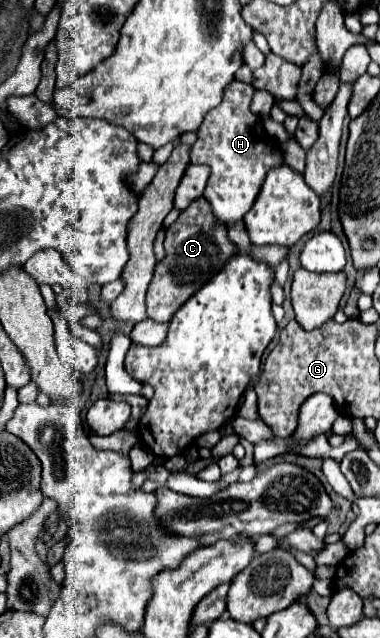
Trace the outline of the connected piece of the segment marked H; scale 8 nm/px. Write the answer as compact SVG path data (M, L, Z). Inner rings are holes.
M229 83L227 91L223 91L223 103L207 111L197 131L199 137L191 149L191 163L207 165L211 169L205 199L211 203L213 215L225 225L237 223L245 217L257 199L267 171L285 163L279 143L267 135L261 119L255 119L249 111L253 93L255 89L249 83Z

